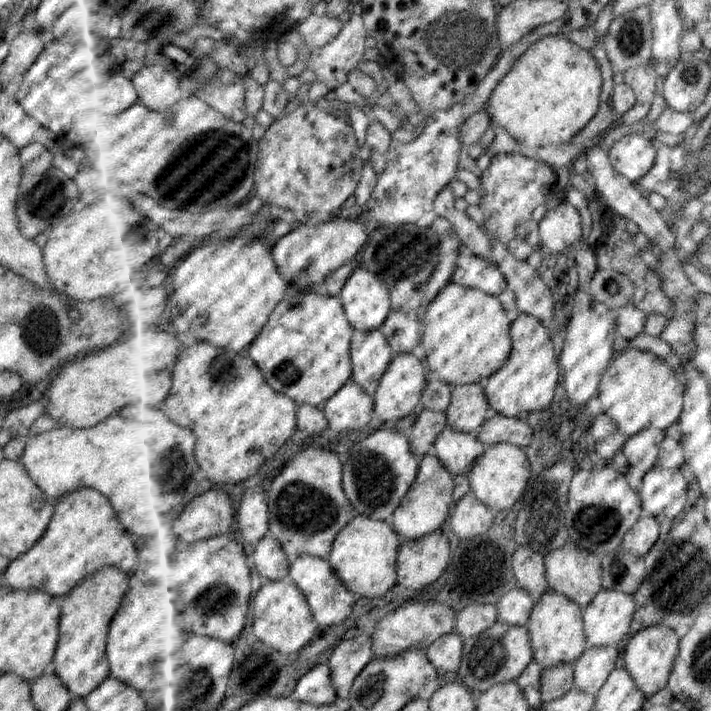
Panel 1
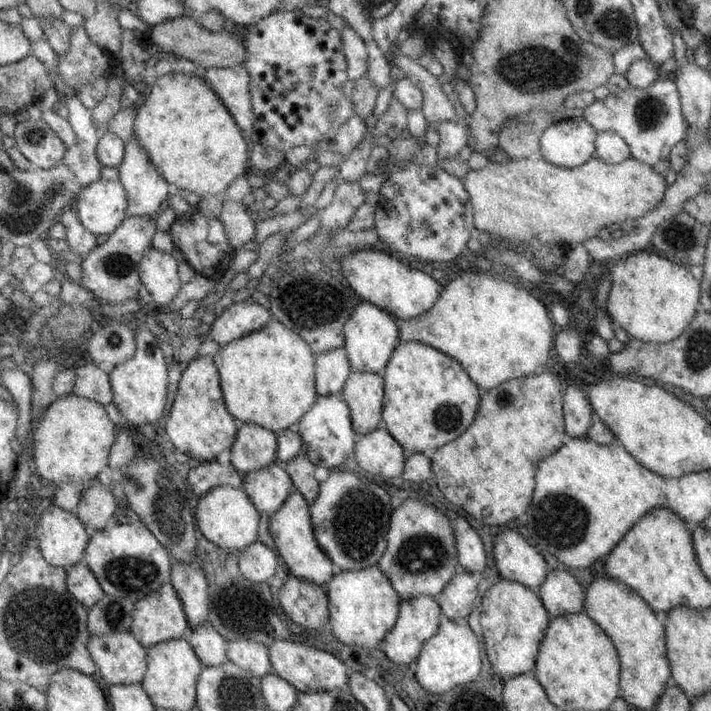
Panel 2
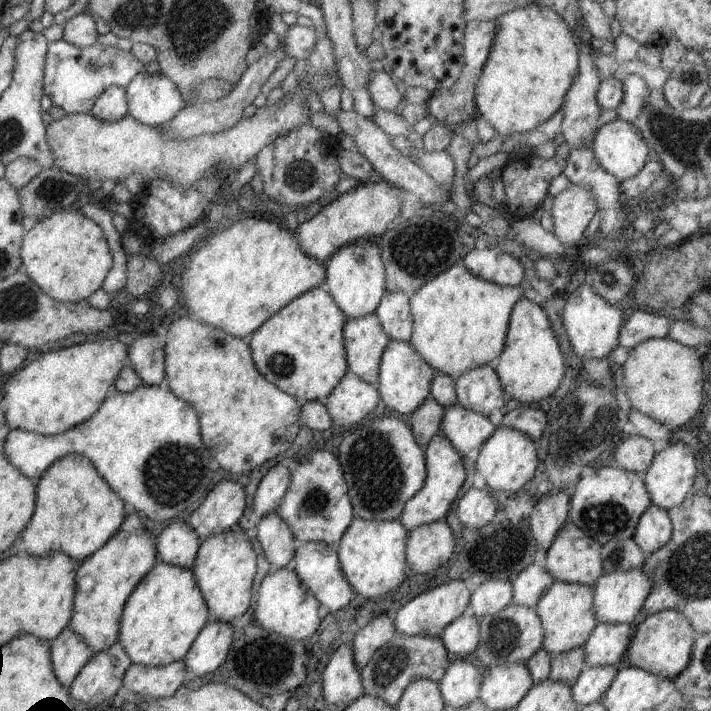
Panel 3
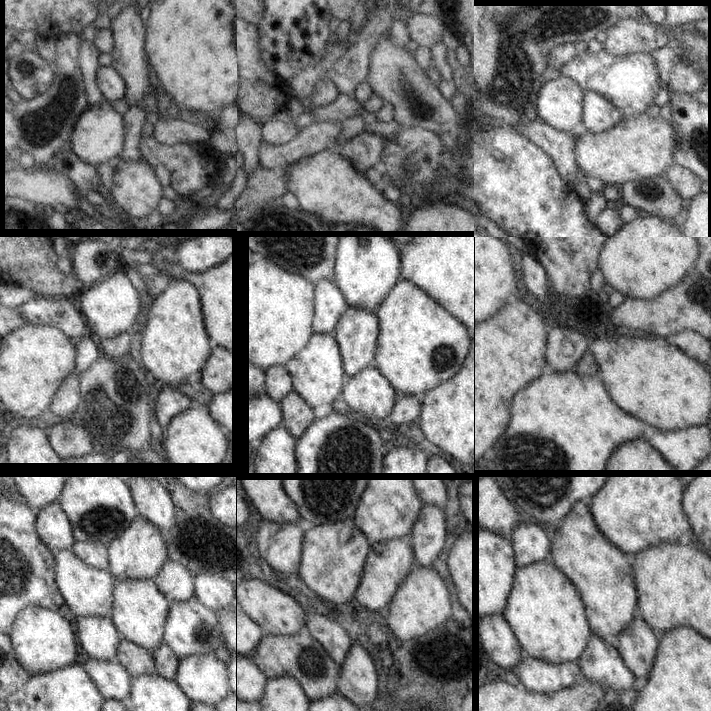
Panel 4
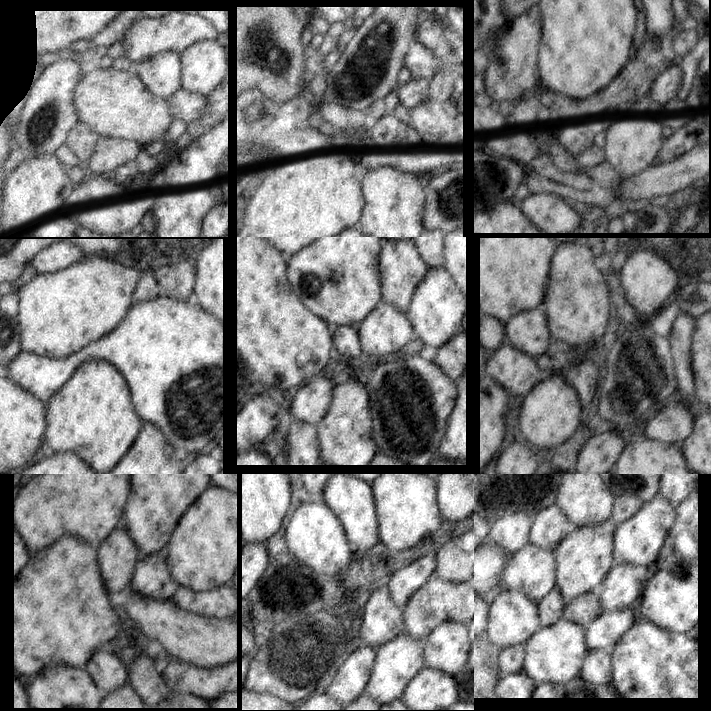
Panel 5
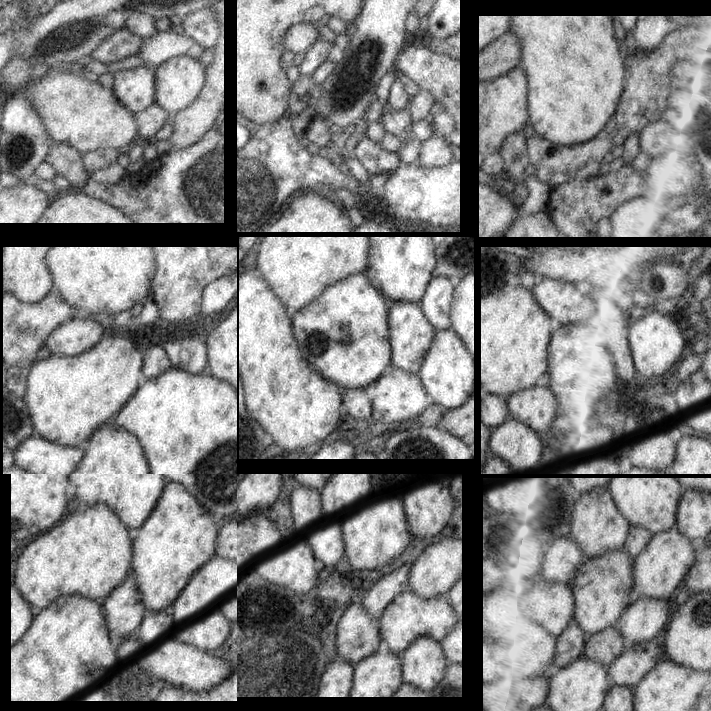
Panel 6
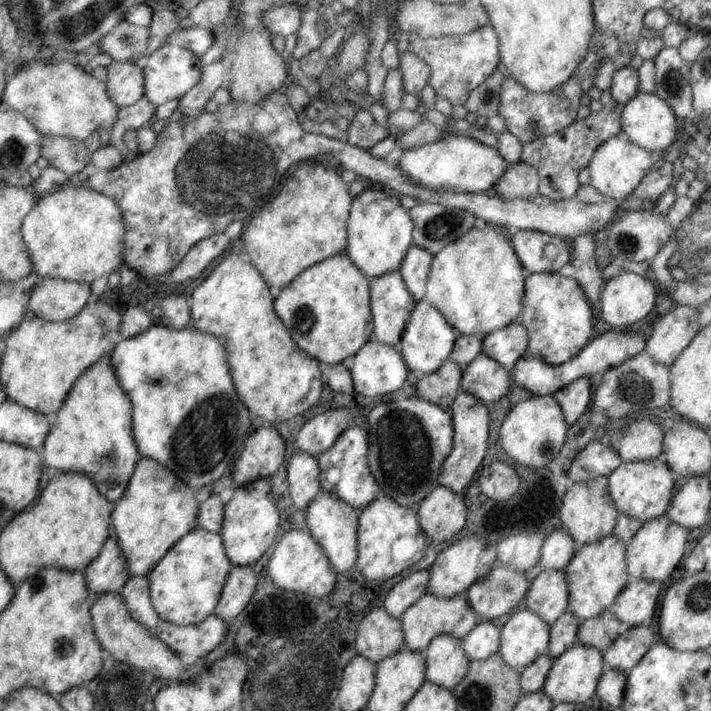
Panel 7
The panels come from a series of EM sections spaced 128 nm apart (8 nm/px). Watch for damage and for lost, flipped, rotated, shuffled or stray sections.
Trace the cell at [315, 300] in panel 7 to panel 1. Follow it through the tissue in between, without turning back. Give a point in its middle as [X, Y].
[303, 351]

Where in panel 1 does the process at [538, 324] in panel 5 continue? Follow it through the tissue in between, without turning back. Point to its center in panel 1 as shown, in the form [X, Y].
[468, 405]

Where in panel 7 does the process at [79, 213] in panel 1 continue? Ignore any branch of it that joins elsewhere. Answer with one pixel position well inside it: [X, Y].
[74, 235]

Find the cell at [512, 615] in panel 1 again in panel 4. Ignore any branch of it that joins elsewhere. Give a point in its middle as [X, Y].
[175, 582]

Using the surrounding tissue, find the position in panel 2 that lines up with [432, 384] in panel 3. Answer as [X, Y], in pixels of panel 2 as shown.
[297, 434]

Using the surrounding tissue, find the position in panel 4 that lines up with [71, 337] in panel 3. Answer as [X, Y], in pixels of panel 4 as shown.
[640, 333]

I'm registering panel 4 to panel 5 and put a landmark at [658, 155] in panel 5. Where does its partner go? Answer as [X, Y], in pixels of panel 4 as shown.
[108, 188]

